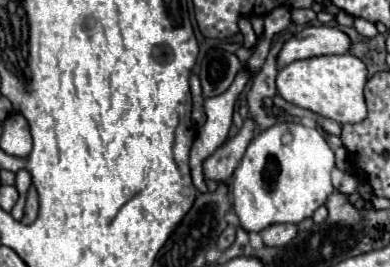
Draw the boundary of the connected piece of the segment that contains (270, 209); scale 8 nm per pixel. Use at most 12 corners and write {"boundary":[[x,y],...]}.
{"boundary":[[313,127],[257,133],[231,183],[251,233],[309,219],[335,191]]}

